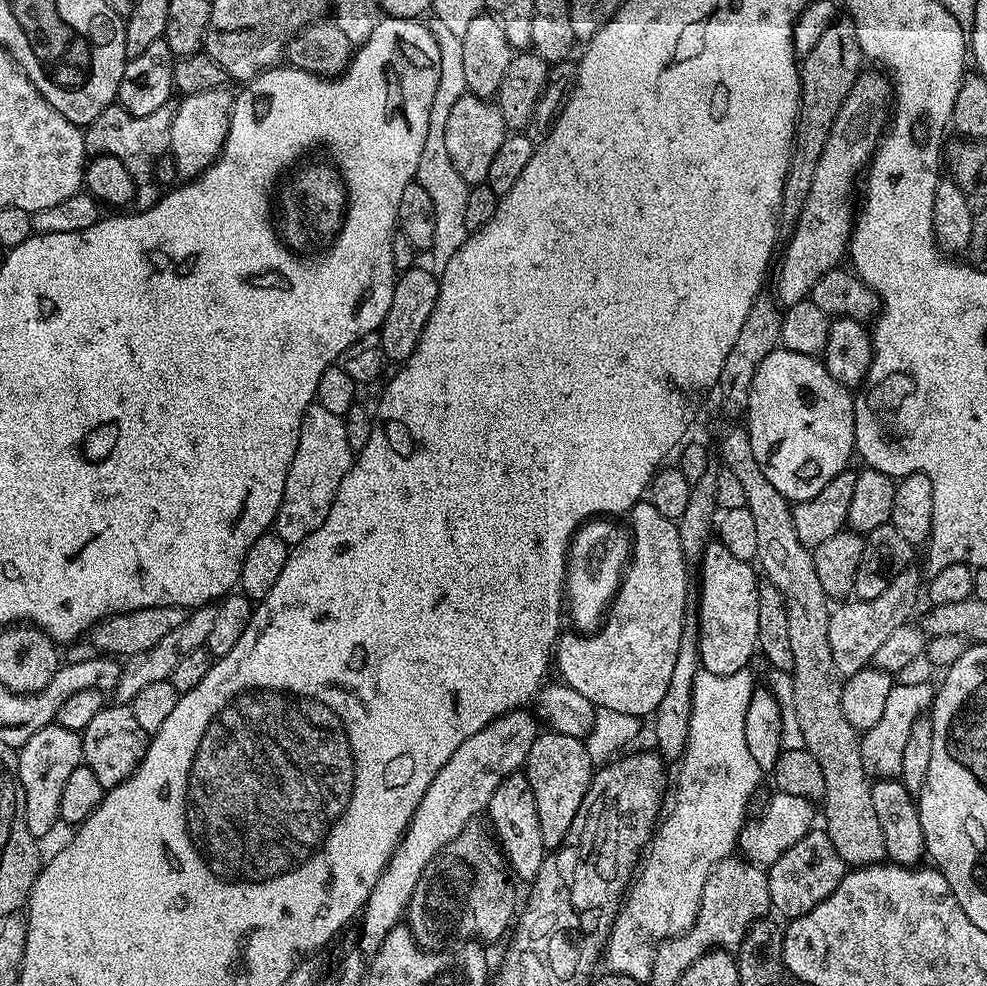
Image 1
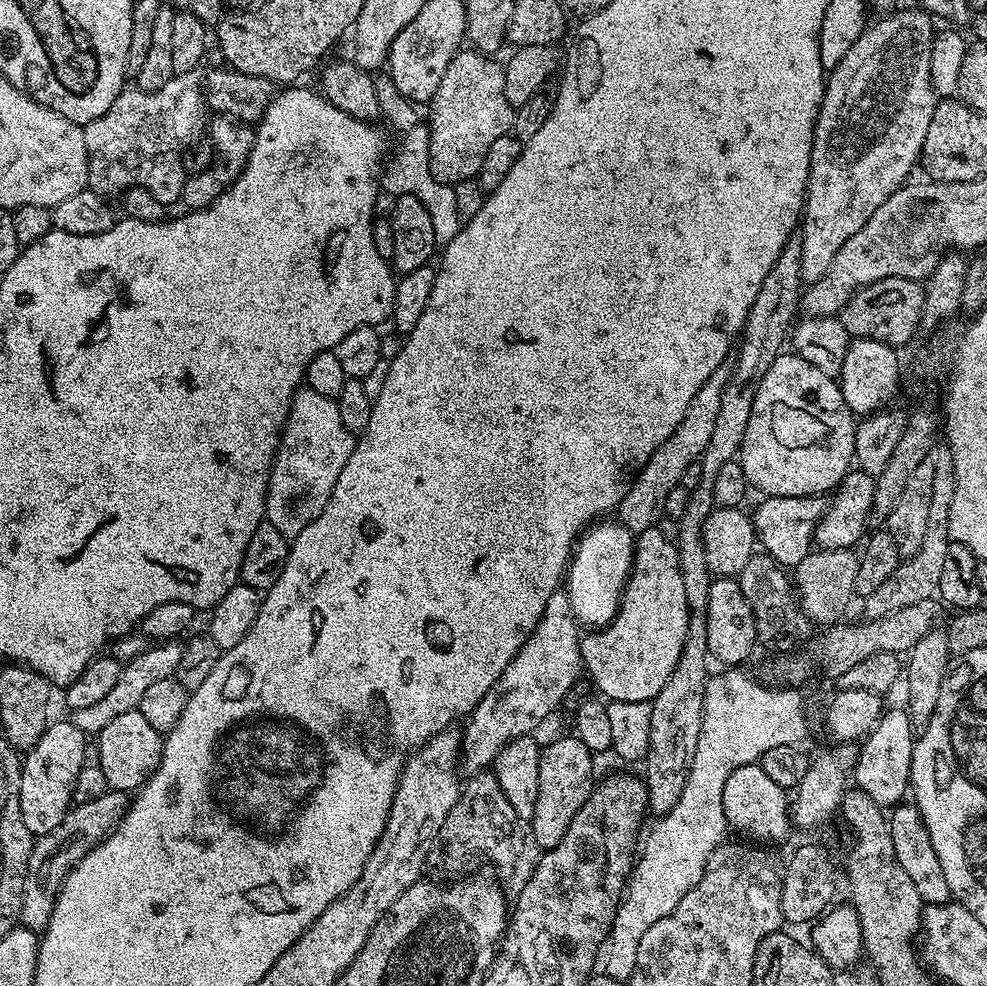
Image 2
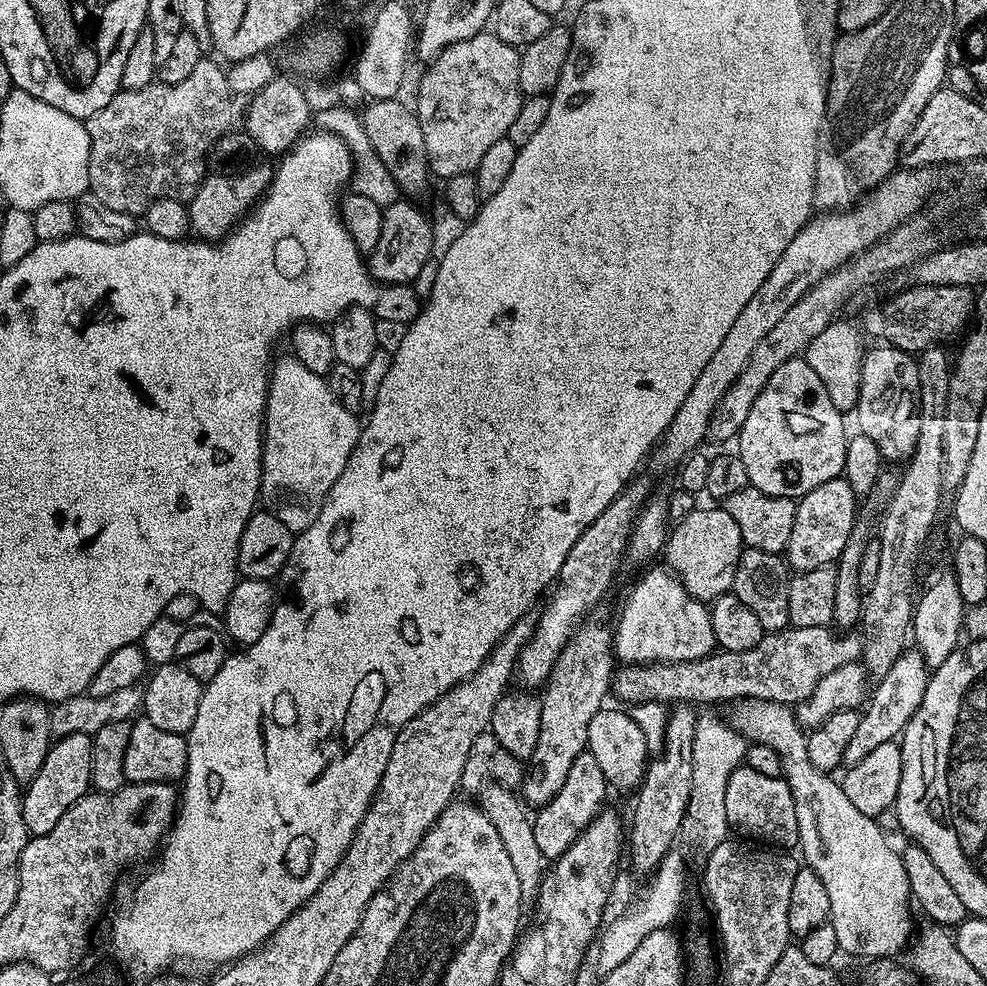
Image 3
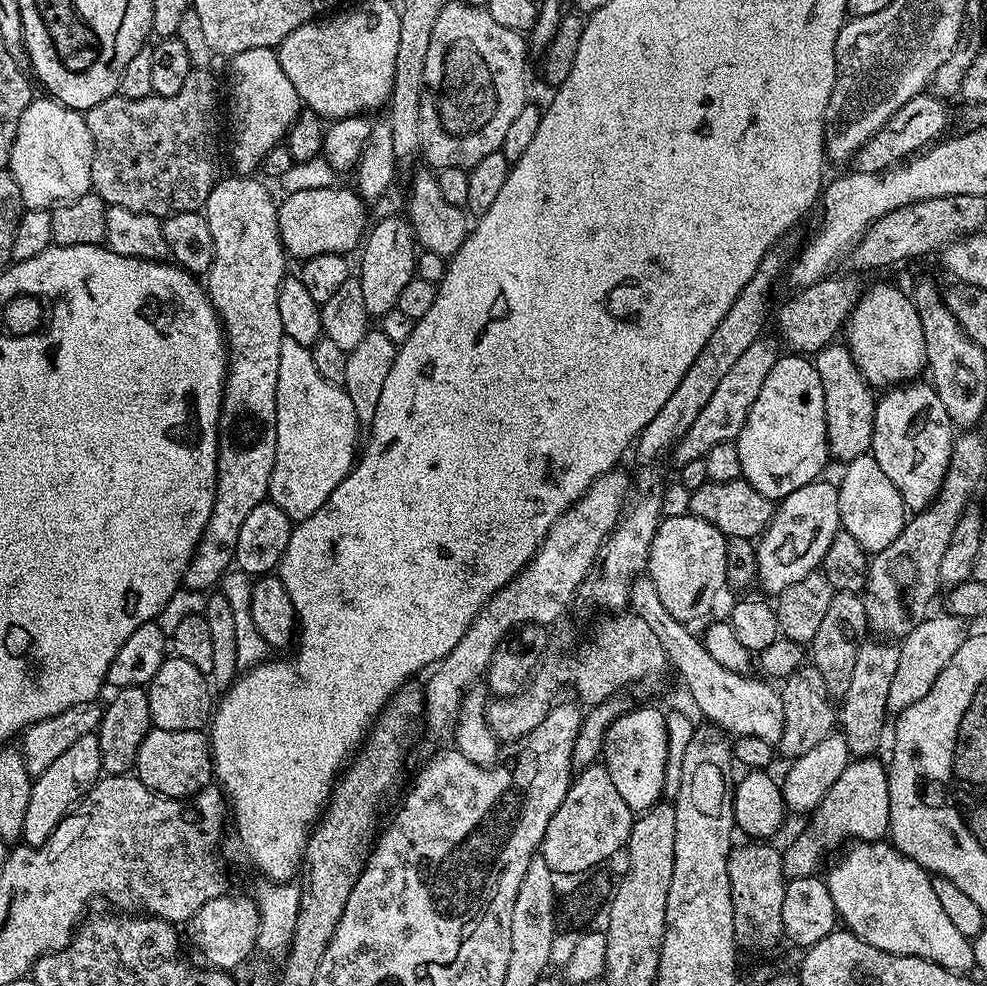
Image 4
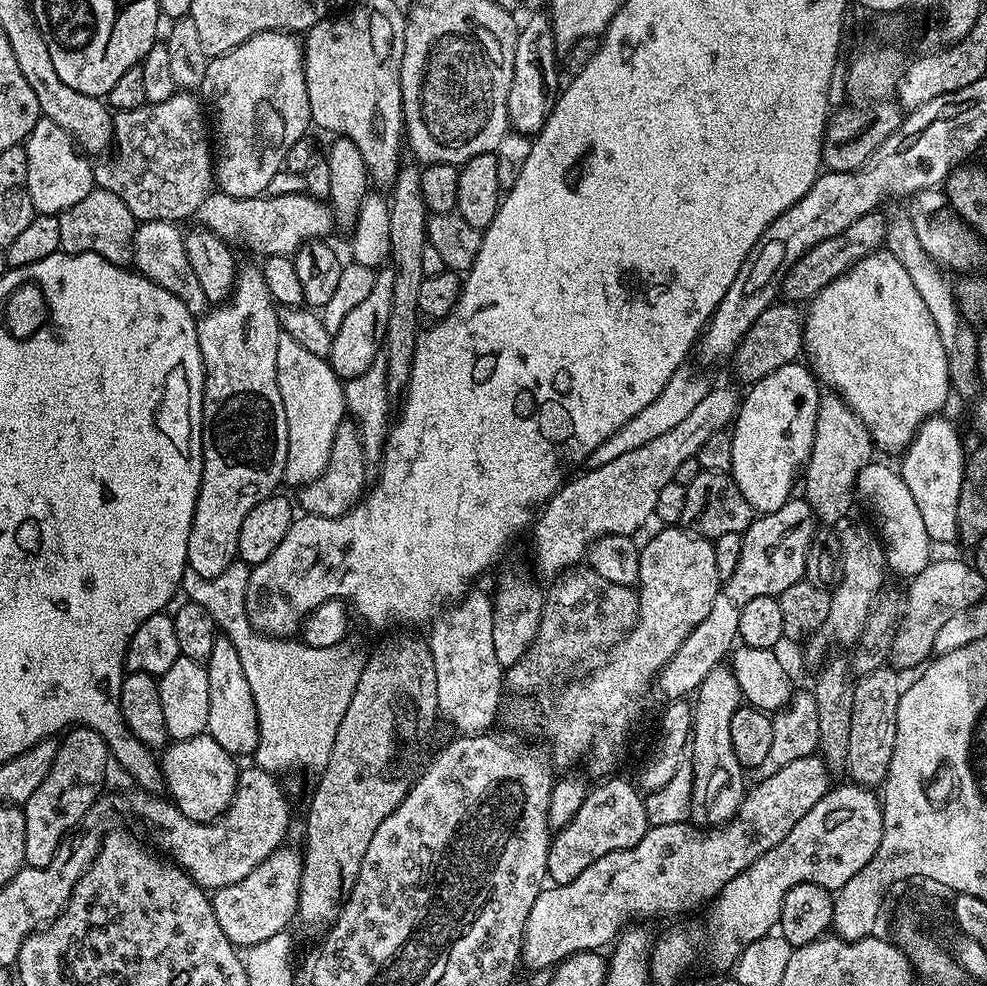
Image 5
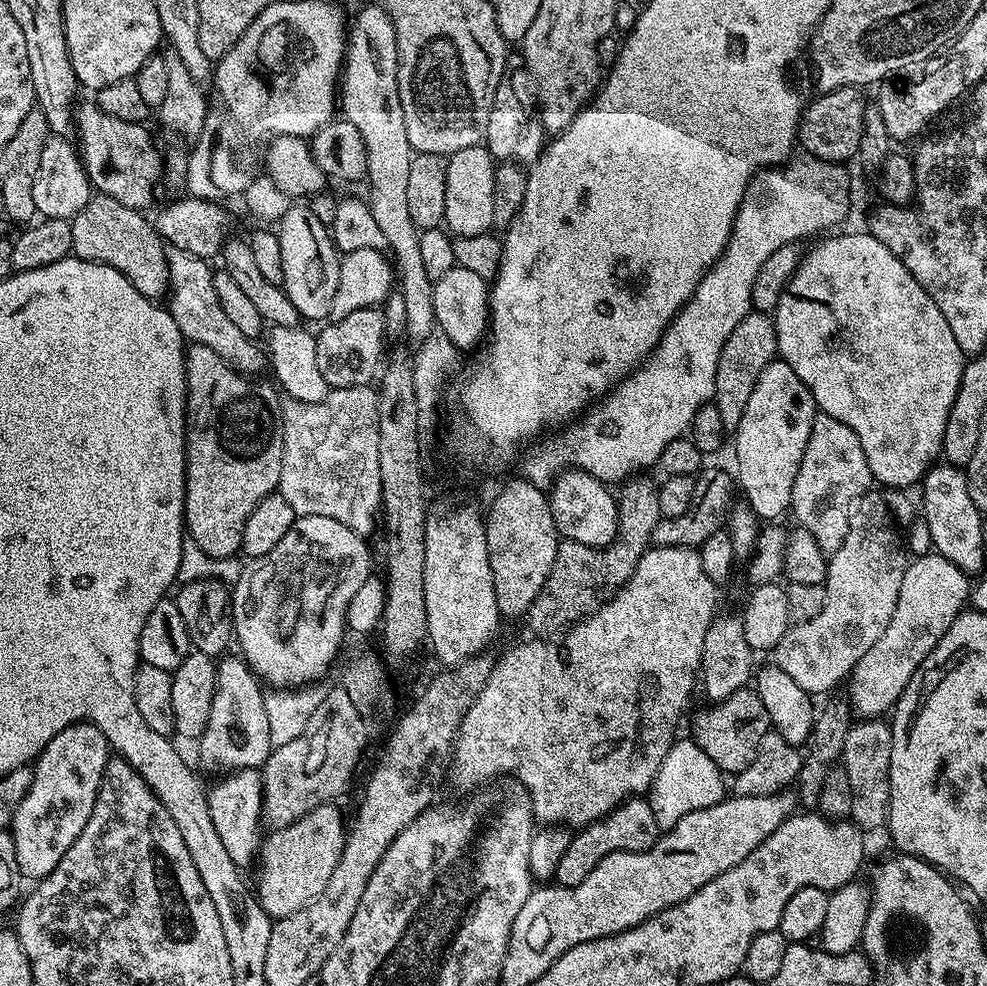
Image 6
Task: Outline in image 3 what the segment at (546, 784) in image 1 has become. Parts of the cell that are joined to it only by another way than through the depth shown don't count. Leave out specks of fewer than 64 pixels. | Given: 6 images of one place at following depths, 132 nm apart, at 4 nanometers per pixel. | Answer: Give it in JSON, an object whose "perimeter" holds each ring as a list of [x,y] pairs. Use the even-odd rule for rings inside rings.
{"perimeter":[[[584,751],[574,760],[562,790],[546,805],[543,805],[534,816],[534,839],[538,842],[538,850],[542,850],[545,861],[555,862],[558,857],[587,830],[592,821],[600,816],[605,807],[604,799],[610,793],[608,779],[602,774],[594,754]]]}

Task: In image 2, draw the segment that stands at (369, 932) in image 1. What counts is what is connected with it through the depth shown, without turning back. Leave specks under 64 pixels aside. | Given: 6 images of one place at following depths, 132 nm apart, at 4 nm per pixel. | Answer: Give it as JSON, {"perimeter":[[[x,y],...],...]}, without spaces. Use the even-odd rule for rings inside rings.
{"perimeter":[[[557,590],[550,602],[546,602],[546,610],[538,626],[534,626],[526,638],[522,650],[514,654],[502,678],[494,682],[486,698],[482,698],[472,715],[467,717],[465,728],[462,728],[462,768],[465,773],[491,769],[507,744],[514,742],[514,738],[533,735],[535,728],[567,698],[576,679],[582,676],[581,635],[582,628],[571,609],[567,591]]]}

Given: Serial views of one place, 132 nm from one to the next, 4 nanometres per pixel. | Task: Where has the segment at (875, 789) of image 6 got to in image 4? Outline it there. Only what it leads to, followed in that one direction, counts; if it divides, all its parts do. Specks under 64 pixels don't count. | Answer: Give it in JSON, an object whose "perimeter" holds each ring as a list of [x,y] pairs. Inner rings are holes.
{"perimeter":[[[865,642],[858,650],[858,662],[854,662],[854,675],[850,678],[850,690],[842,698],[844,705],[838,708],[838,724],[842,729],[842,735],[846,738],[846,746],[849,753],[856,758],[872,758],[877,755],[876,747],[880,744],[880,739],[884,736],[884,719],[890,716],[888,710],[888,695],[890,694],[890,684],[894,682],[894,670],[898,670],[898,658],[900,649],[892,642],[876,642],[871,644]]]}

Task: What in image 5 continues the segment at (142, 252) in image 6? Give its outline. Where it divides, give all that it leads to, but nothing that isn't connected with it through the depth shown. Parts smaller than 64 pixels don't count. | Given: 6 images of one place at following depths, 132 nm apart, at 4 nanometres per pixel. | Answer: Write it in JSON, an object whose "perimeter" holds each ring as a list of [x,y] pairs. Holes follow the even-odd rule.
{"perimeter":[[[93,187],[92,192],[82,198],[82,202],[74,202],[74,206],[59,213],[59,218],[60,251],[69,252],[72,256],[79,252],[93,252],[111,264],[132,264],[132,235],[136,233],[138,221],[134,214],[130,214],[126,202],[118,198],[118,194]]]}

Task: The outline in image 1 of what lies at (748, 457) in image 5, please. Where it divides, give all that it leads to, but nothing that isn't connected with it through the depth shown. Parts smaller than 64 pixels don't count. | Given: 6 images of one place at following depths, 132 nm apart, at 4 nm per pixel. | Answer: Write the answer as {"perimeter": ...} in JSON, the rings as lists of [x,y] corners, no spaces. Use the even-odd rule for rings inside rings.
{"perimeter":[[[777,346],[770,354],[766,354],[766,358],[762,358],[762,366],[758,366],[758,370],[754,374],[754,382],[750,382],[750,394],[748,395],[748,407],[746,409],[746,417],[748,416],[746,427],[750,438],[750,450],[754,450],[754,458],[758,458],[758,466],[762,470],[762,474],[766,474],[767,480],[777,488],[778,494],[782,494],[790,502],[809,500],[824,489],[826,482],[830,482],[830,478],[834,478],[839,472],[845,471],[849,467],[848,459],[854,456],[856,447],[855,413],[856,406],[853,393],[832,377],[826,370],[823,359],[807,356],[806,354],[798,354],[783,346]]]}

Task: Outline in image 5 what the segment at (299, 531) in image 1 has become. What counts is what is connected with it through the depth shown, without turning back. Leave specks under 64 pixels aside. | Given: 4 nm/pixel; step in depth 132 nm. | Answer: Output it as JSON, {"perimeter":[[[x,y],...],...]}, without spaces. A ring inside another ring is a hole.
{"perimeter":[[[281,334],[278,338],[278,390],[282,394],[282,410],[286,410],[288,435],[283,483],[303,486],[316,480],[322,470],[326,470],[334,434],[338,426],[345,423],[344,384],[327,360],[318,358],[318,354],[310,354],[310,350],[305,350],[301,344],[294,342],[294,338]]]}

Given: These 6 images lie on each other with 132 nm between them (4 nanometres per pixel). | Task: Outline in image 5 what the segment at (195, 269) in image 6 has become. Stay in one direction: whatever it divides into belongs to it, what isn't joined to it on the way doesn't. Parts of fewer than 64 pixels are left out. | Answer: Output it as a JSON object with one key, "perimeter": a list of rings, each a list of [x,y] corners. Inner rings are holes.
{"perimeter":[[[146,220],[136,225],[136,233],[132,235],[132,264],[135,271],[145,276],[150,282],[170,290],[184,303],[186,310],[200,314],[209,307],[206,294],[202,294],[202,286],[198,286],[198,277],[190,267],[190,258],[186,258],[184,232],[171,220]]]}

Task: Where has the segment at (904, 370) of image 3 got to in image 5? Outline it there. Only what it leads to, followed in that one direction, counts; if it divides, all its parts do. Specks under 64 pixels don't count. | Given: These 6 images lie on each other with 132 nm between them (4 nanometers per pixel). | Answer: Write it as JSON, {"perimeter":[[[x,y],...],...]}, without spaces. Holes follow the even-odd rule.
{"perimeter":[[[944,414],[929,416],[914,434],[910,446],[904,449],[898,463],[900,476],[914,494],[929,538],[937,545],[948,544],[958,537],[958,498],[962,494],[966,463],[960,432],[946,417]]]}

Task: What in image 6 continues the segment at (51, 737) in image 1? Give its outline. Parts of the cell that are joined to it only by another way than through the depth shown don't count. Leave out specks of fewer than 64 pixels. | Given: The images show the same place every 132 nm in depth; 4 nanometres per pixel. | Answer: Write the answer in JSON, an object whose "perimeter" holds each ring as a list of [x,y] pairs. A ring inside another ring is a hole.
{"perimeter":[[[87,722],[66,726],[34,761],[30,790],[18,805],[10,825],[14,850],[18,854],[18,870],[25,881],[44,880],[62,862],[62,854],[74,846],[74,838],[82,834],[90,822],[90,810],[98,798],[100,783],[110,759],[106,734]]]}

